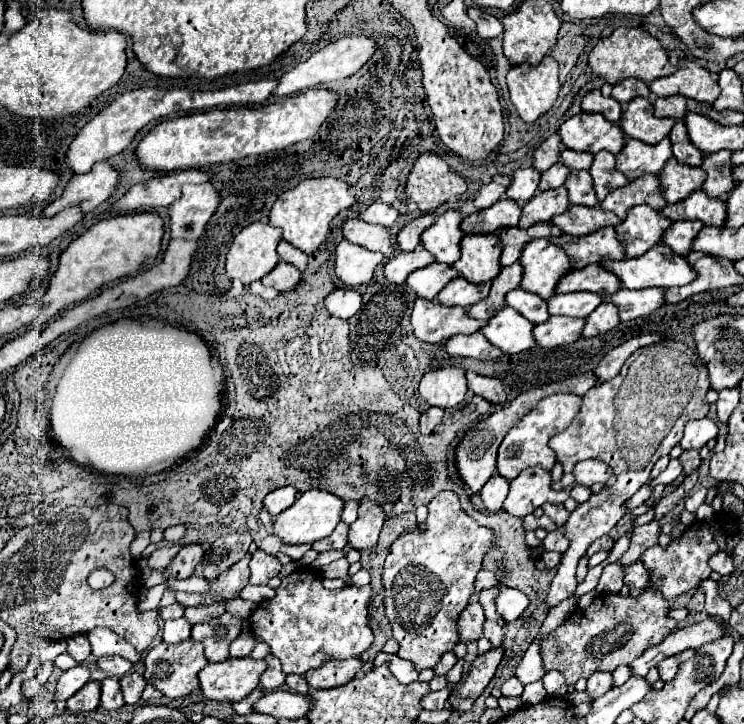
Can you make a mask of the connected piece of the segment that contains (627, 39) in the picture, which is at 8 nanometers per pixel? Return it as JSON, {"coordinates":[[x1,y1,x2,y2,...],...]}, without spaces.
{"coordinates":[[620,26,608,38,600,40,588,56,588,66,592,68,592,72,596,76,606,80,608,84,614,84,612,86,612,98,618,100,620,104,628,104,628,100,632,100,636,96,650,98,650,88,646,84,650,84,656,78,668,76,676,70,668,62,668,54,664,52,662,44,654,36,650,36,642,28,628,28,628,26]]}

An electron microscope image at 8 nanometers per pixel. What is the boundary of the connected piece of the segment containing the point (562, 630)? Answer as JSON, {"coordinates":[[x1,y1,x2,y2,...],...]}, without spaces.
{"coordinates":[[646,588,638,598,624,598,620,594,596,596,592,606,576,608,541,644,544,668,562,672,570,686,576,684,578,678,590,678,594,672,614,672,618,666,630,664,636,656,660,644,660,640,676,628,676,622,666,616,668,608,668,602,664,602,654,588]]}

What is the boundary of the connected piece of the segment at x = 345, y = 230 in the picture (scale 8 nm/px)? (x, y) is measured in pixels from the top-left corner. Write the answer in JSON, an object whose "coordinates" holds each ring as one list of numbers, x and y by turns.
{"coordinates":[[352,218,342,224,342,234,352,244,358,244,372,252,380,252,384,254,384,258,390,258,394,254,394,244,384,226,364,224,360,218]]}

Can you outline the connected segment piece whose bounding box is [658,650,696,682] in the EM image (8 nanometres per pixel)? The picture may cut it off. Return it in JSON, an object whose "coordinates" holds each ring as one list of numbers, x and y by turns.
{"coordinates":[[688,650,688,652,680,652,680,654,676,654,676,656,670,656,670,658,662,660,662,662,658,664,660,678,662,678,664,682,670,682,670,680,676,676,678,666,680,666,684,660,688,660,690,656,694,656,694,654,696,654,696,650]]}

